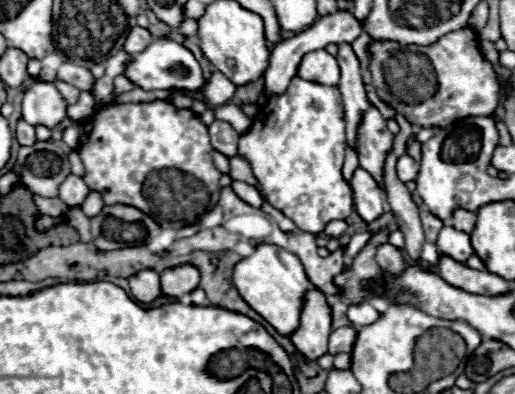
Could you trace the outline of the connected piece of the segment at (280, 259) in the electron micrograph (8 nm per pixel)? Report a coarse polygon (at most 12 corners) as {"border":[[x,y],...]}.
{"border":[[273,244],[235,264],[241,298],[279,334],[299,326],[311,282]]}

